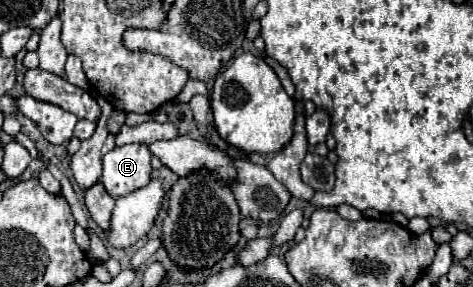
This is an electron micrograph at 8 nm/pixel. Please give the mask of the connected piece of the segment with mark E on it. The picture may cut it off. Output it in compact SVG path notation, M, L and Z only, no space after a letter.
M144 144L116 146L104 158L102 184L112 198L126 196L150 182L150 152Z

